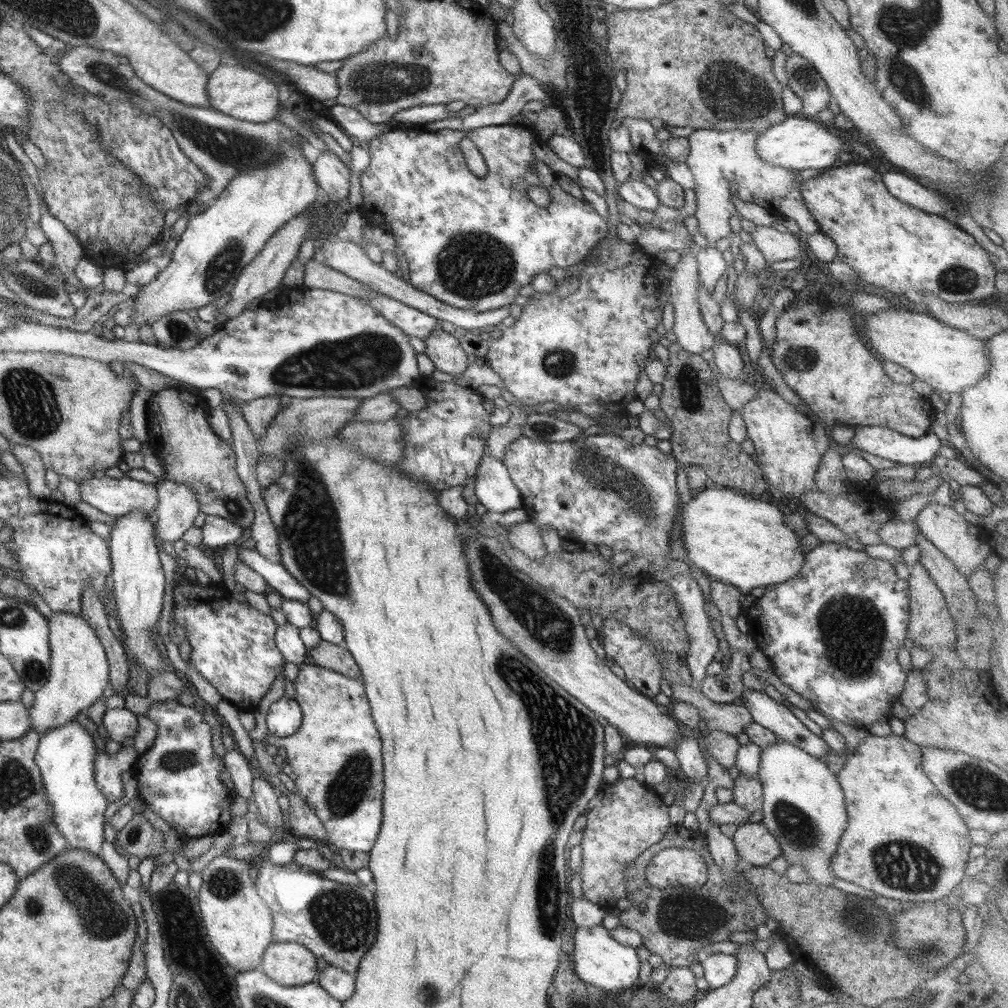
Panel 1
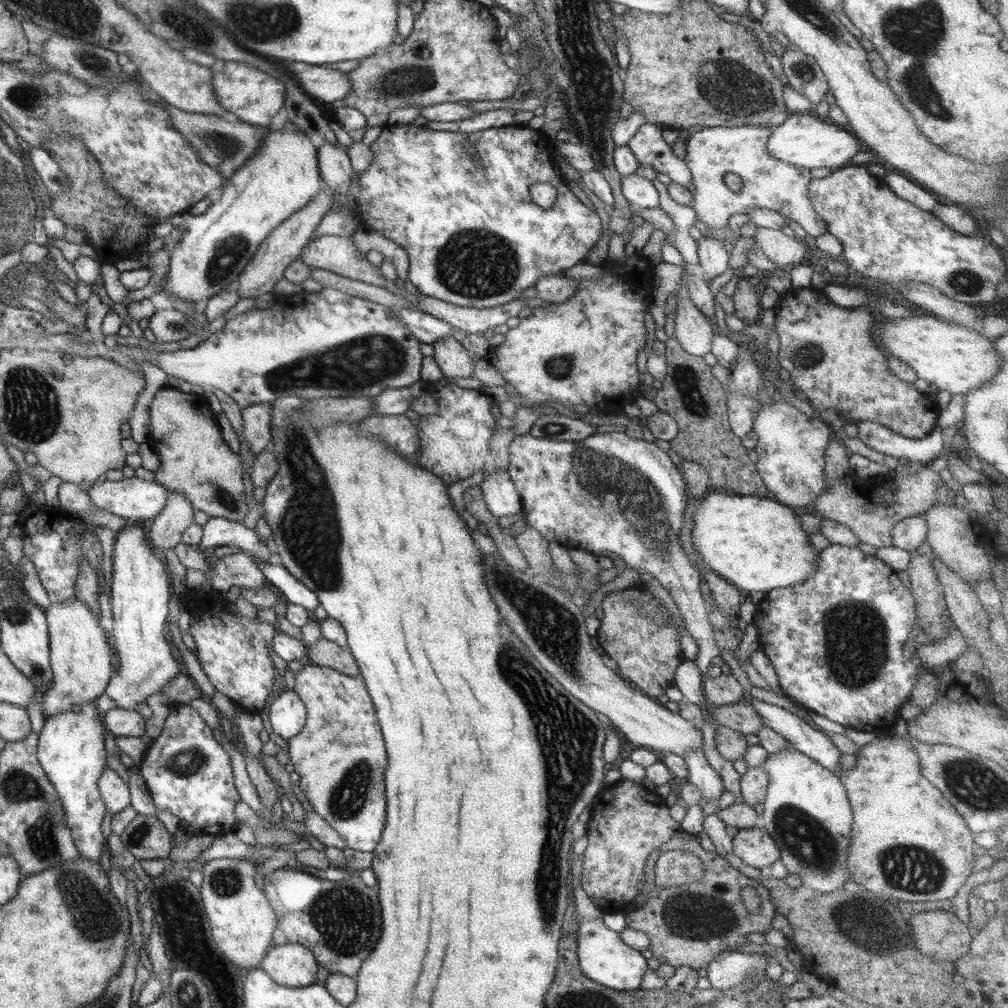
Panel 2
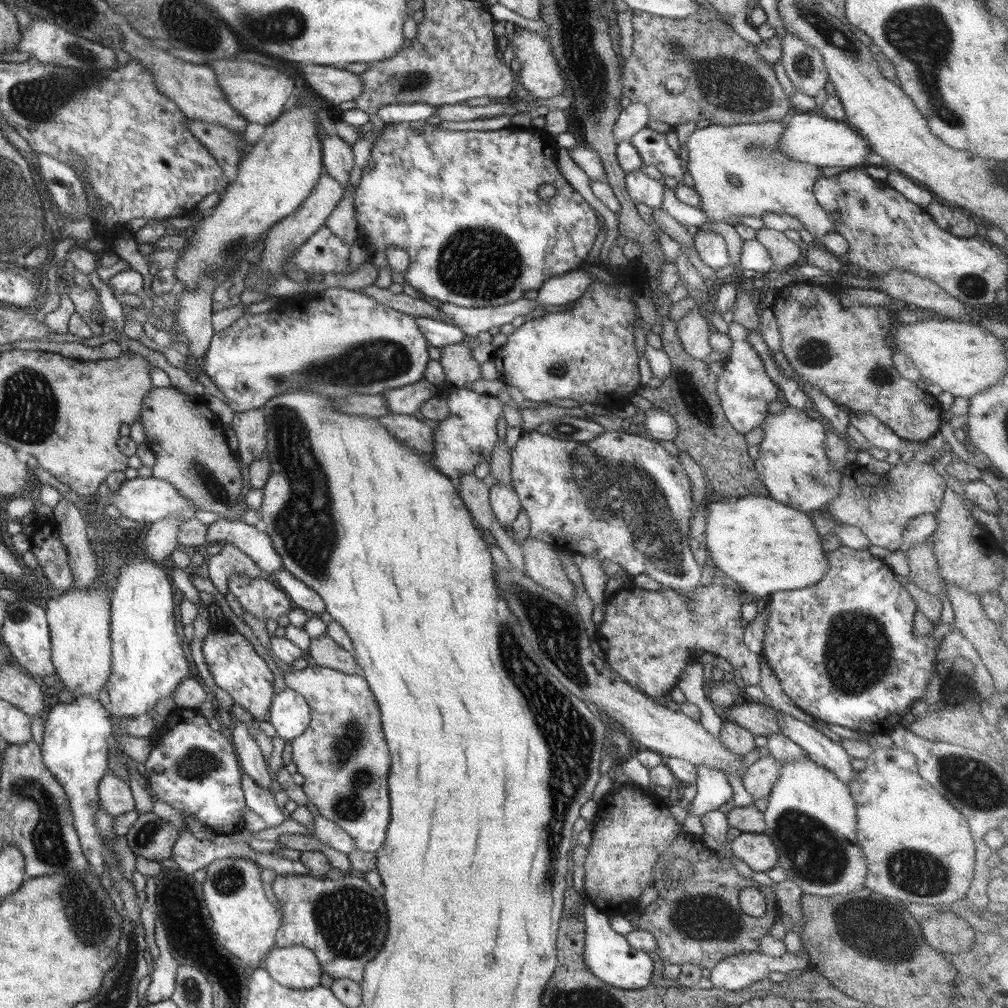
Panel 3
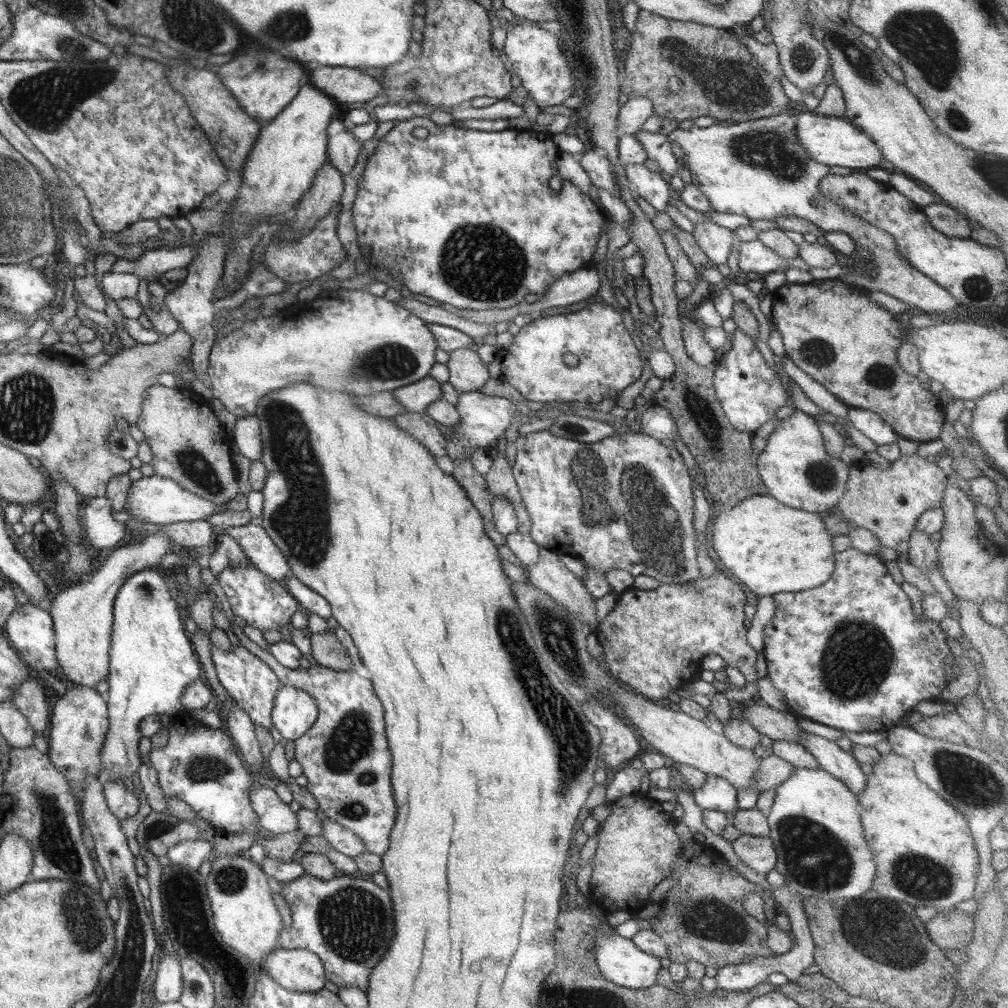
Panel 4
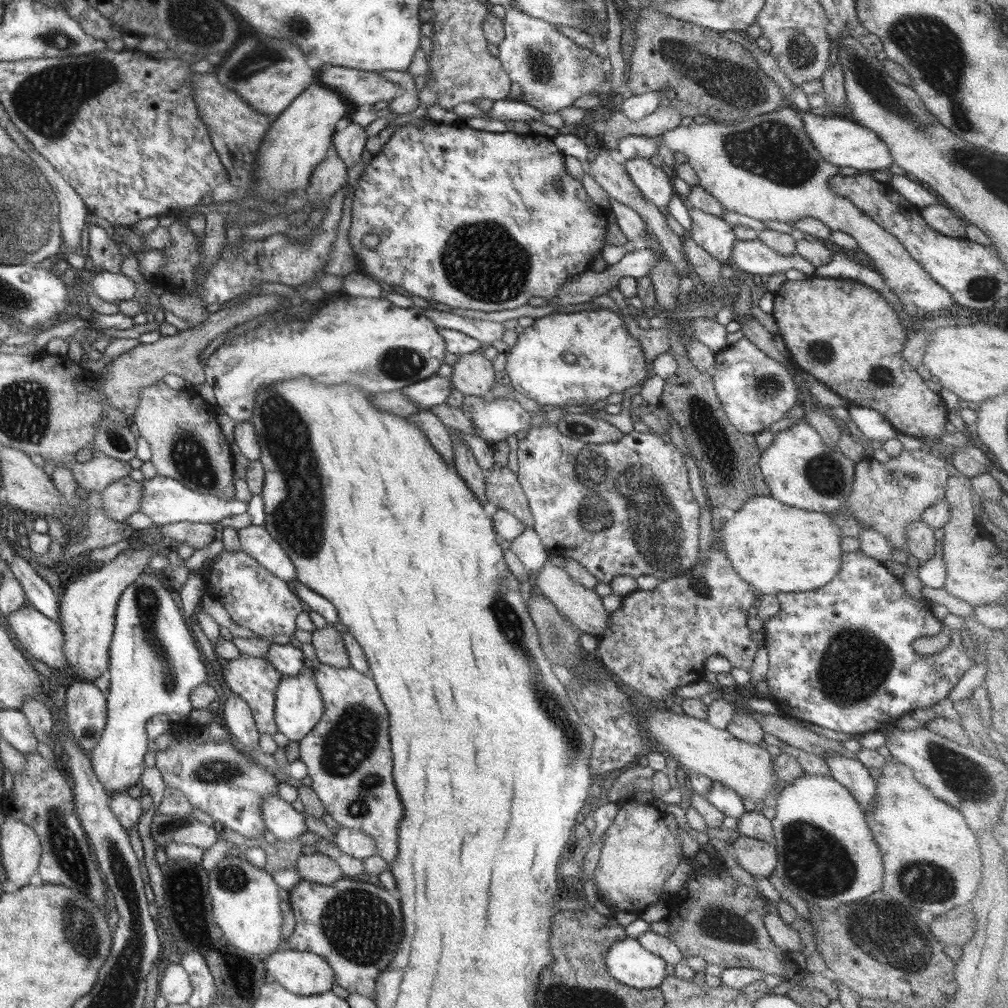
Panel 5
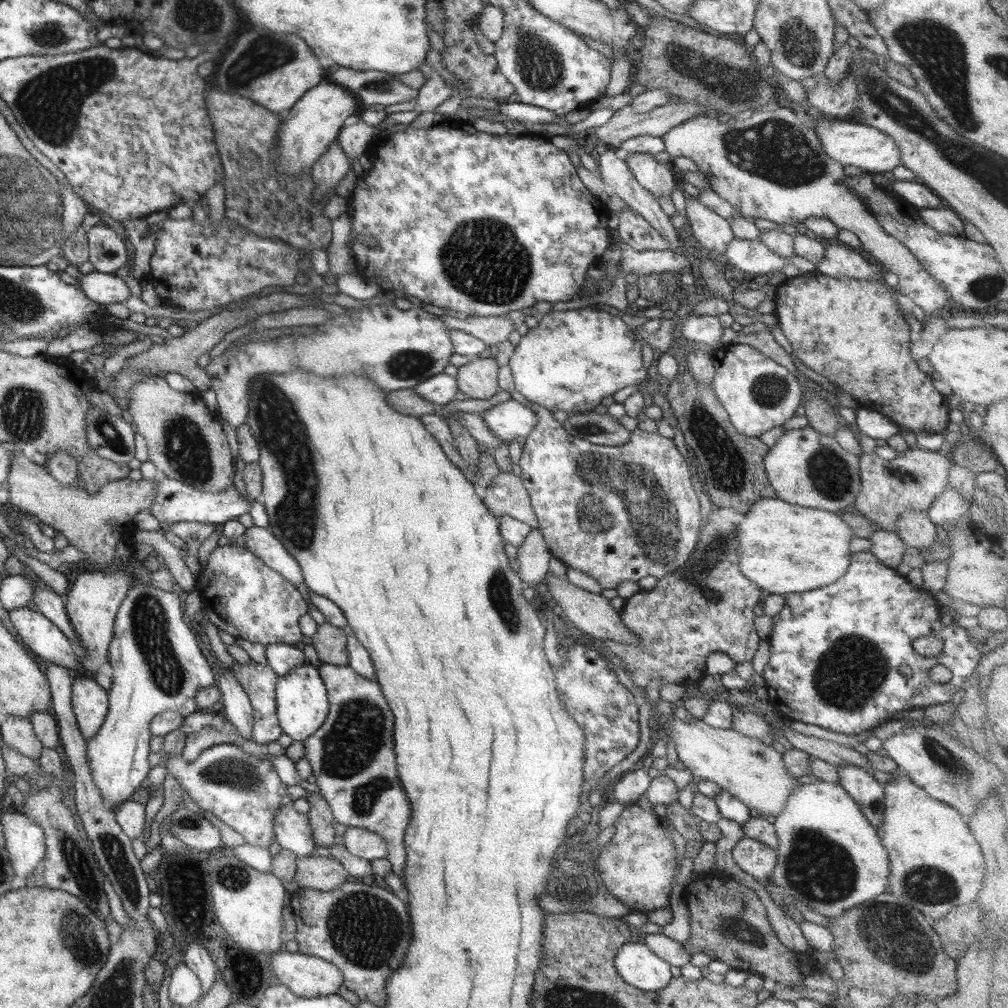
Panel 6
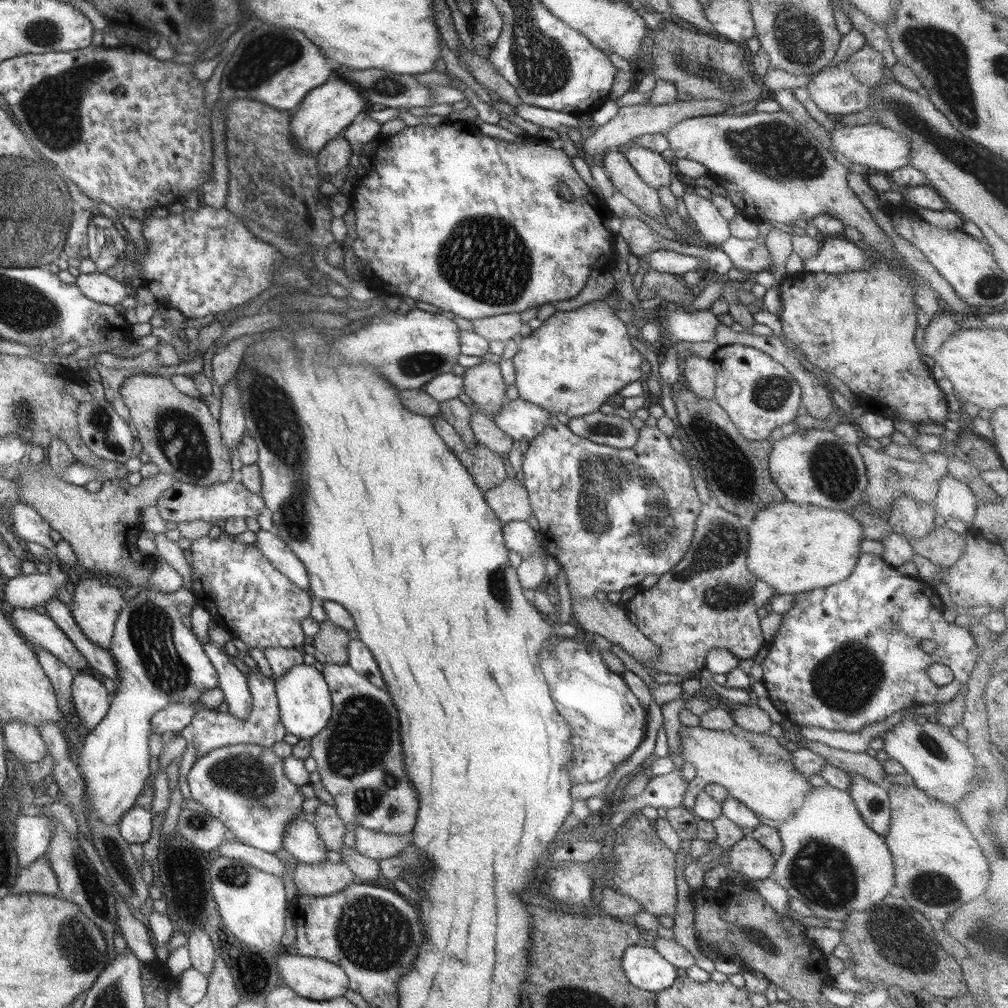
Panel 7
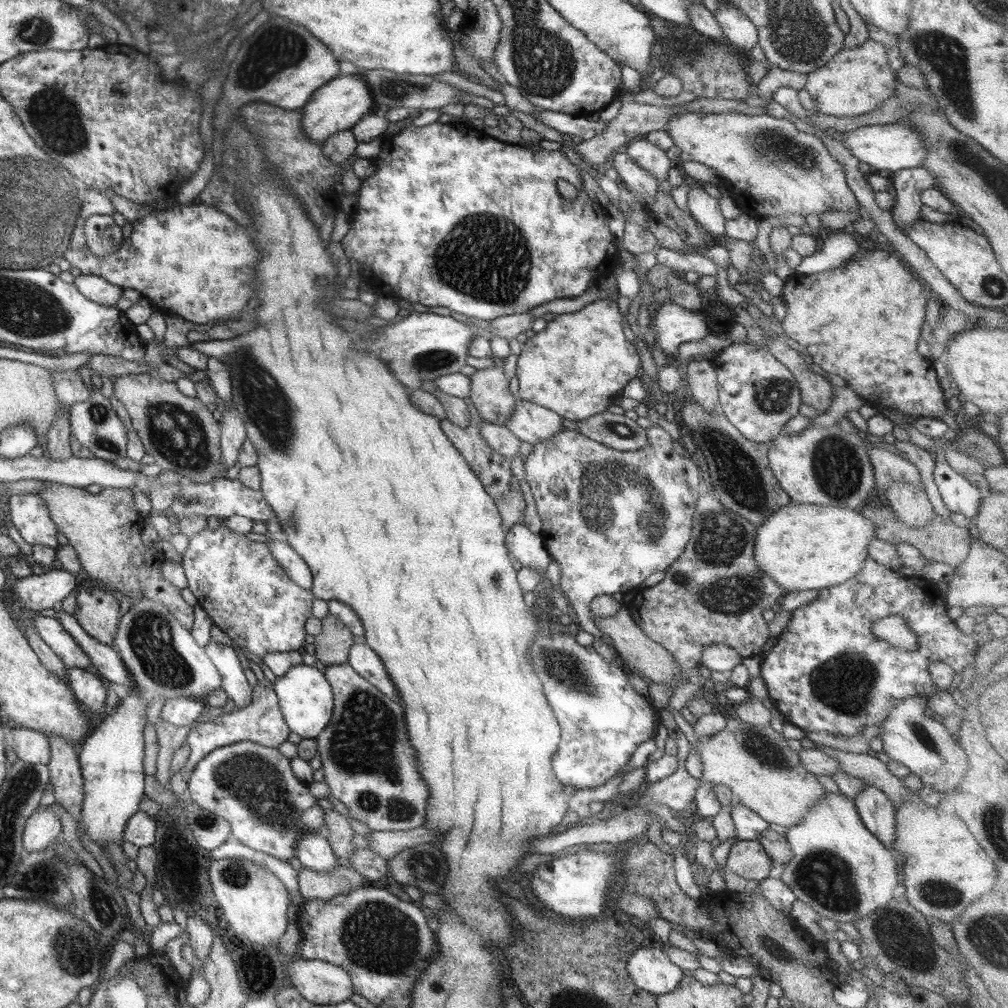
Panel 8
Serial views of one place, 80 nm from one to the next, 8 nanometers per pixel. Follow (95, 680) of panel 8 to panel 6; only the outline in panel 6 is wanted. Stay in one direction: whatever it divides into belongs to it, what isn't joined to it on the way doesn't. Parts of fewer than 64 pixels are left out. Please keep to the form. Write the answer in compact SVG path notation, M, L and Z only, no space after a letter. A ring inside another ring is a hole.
M76 677L71 692L72 708L81 735L88 741L101 730L108 718L109 696L90 678Z

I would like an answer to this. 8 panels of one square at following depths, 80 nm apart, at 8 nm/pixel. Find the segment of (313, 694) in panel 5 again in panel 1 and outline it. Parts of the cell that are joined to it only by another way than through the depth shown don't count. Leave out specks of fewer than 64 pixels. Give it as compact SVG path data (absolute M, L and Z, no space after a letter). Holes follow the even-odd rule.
M285 695L270 705L266 716L268 734L287 737L298 730L302 722L302 709L298 701Z

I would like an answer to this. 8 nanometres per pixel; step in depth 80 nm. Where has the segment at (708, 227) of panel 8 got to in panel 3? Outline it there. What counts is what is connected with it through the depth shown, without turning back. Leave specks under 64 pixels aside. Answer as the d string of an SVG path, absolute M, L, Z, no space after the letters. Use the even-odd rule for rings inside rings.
M699 229L694 235L695 250L700 255L702 262L707 264L712 270L718 270L726 265L730 265L730 257L726 250L726 241L714 231Z

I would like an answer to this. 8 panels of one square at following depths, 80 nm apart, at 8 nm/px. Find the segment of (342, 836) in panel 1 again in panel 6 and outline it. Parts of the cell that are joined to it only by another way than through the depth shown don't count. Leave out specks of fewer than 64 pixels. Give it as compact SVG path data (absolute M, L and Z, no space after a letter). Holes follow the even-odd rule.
M322 663L317 669L327 690L329 713L324 724L303 743L306 760L312 765L312 775L316 777L316 785L320 788L319 796L330 806L335 822L347 828L364 828L388 841L390 850L386 853L386 860L392 865L392 871L403 879L406 862L404 832L412 816L412 807L396 769L396 755L393 751L394 715L377 681L363 677L348 665Z

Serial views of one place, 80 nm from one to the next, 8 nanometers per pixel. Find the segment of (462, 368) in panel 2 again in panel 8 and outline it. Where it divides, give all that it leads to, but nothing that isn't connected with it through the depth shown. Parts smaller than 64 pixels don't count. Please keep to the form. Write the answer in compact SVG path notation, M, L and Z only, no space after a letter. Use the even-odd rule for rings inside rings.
M503 367L478 369L470 376L469 397L483 421L506 426L517 399L512 395Z

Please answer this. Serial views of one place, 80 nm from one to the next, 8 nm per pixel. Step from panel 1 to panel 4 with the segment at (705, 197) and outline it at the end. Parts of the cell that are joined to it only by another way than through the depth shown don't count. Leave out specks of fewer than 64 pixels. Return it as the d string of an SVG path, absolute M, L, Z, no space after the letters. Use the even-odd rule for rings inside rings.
M796 108L741 123L717 122L708 127L673 130L667 137L684 152L689 162L692 184L708 198L711 210L744 215L751 220L772 220L777 216L803 218L824 233L849 234L871 252L875 272L868 286L851 286L860 291L878 291L905 303L922 314L956 314L960 306L950 292L929 276L918 272L898 251L894 237L854 216L841 204L828 200L819 191L819 182L829 173L829 166L816 162L797 142Z

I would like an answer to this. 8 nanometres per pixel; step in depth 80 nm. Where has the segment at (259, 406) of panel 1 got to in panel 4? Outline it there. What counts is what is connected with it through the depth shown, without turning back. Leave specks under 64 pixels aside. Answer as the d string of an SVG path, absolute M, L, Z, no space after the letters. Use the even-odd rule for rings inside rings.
M243 416L237 418L234 436L232 436L232 446L240 451L242 456L246 456L251 461L260 461L263 455L262 428L258 424L257 416Z

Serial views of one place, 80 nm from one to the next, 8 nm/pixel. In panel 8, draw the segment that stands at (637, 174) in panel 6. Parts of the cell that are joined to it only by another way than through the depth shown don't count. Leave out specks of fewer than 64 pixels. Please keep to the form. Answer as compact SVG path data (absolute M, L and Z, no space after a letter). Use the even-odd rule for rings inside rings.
M644 136L629 143L624 152L659 182L666 180L675 161L668 158L665 150L650 144Z

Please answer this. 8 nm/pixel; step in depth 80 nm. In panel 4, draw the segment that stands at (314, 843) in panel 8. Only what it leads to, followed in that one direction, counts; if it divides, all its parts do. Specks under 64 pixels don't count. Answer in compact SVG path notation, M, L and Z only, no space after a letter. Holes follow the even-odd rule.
M254 786L250 790L252 809L259 816L261 830L274 835L286 834L298 830L296 814L289 804L284 804L272 788Z

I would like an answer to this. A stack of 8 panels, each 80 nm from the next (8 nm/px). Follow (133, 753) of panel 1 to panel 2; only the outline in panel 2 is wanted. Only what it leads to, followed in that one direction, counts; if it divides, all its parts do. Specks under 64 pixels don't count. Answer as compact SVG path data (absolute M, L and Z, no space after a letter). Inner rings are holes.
M106 768L100 779L101 797L110 814L118 814L131 805L129 784L126 784L114 770Z

